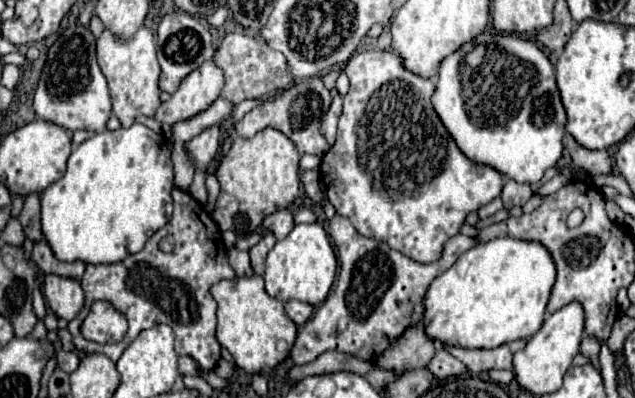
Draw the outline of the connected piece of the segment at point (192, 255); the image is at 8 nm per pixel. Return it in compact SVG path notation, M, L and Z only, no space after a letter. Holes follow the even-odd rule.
M172 190L174 214L170 222L152 234L146 246L138 254L130 254L126 260L116 264L86 264L86 272L82 276L82 288L86 290L86 304L80 314L68 324L68 330L74 336L74 344L84 352L106 352L114 362L120 358L124 348L136 340L136 336L152 328L152 316L160 324L168 324L176 334L176 352L192 356L204 372L212 370L220 360L220 344L216 340L216 302L210 296L210 286L224 280L234 278L234 270L226 258L226 246L220 238L220 230L210 218L210 214L186 192ZM160 238L174 238L174 252L164 254L158 248ZM96 300L106 300L114 308L118 308L128 320L126 338L114 344L96 344L82 336L80 326L90 312L90 306Z

